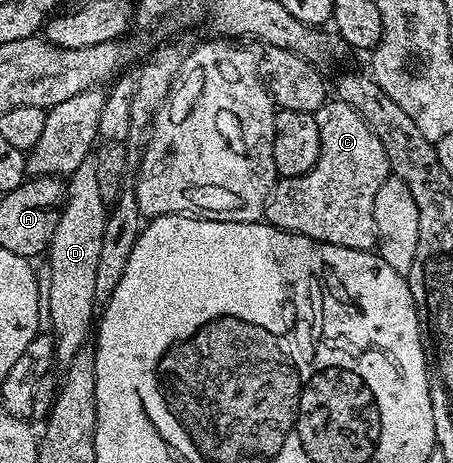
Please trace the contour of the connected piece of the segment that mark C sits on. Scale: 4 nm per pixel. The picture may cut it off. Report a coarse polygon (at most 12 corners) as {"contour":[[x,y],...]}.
{"contour":[[347,104],[313,115],[319,160],[281,178],[264,221],[356,250],[377,245],[387,152]]}

